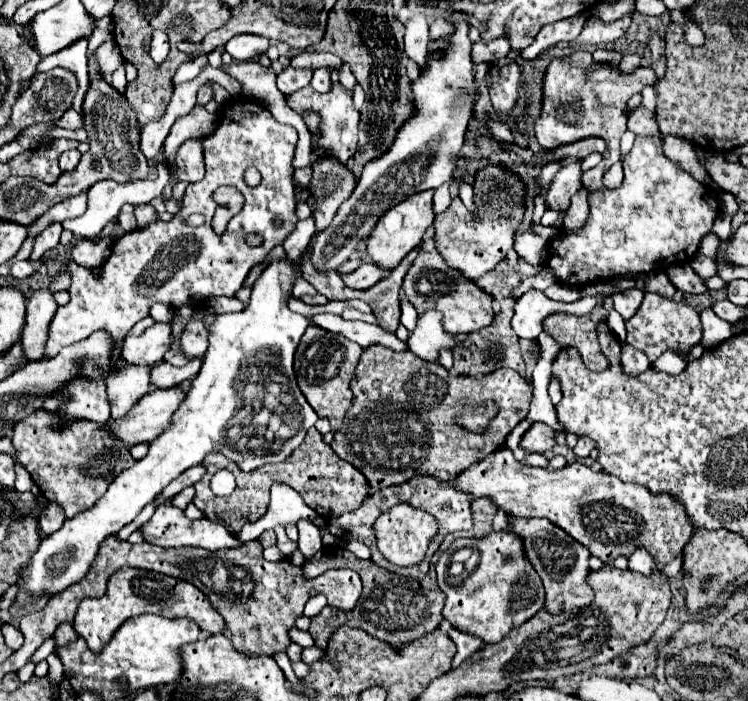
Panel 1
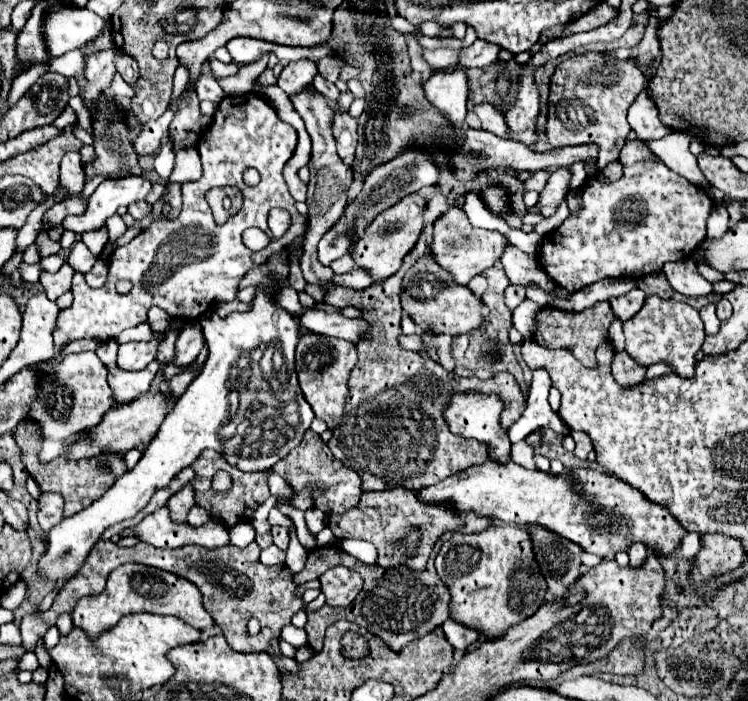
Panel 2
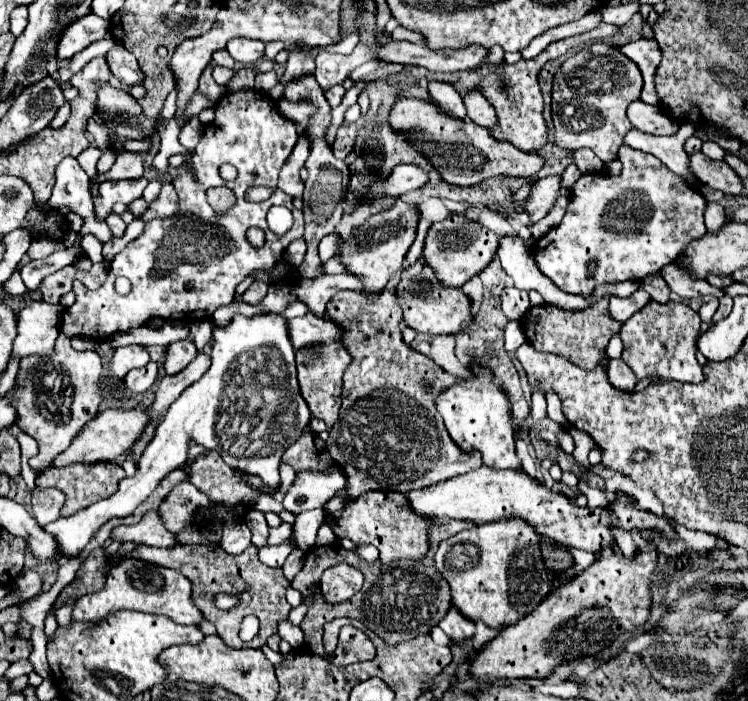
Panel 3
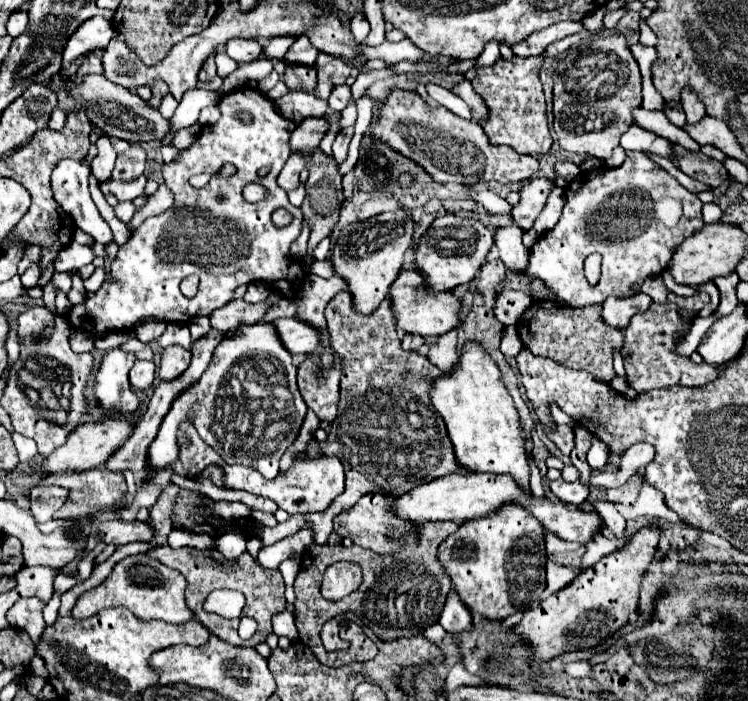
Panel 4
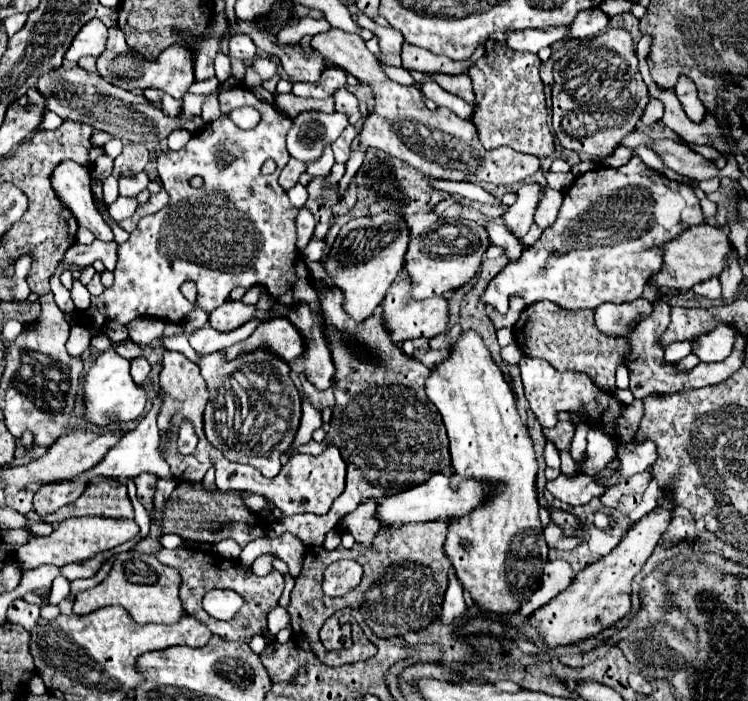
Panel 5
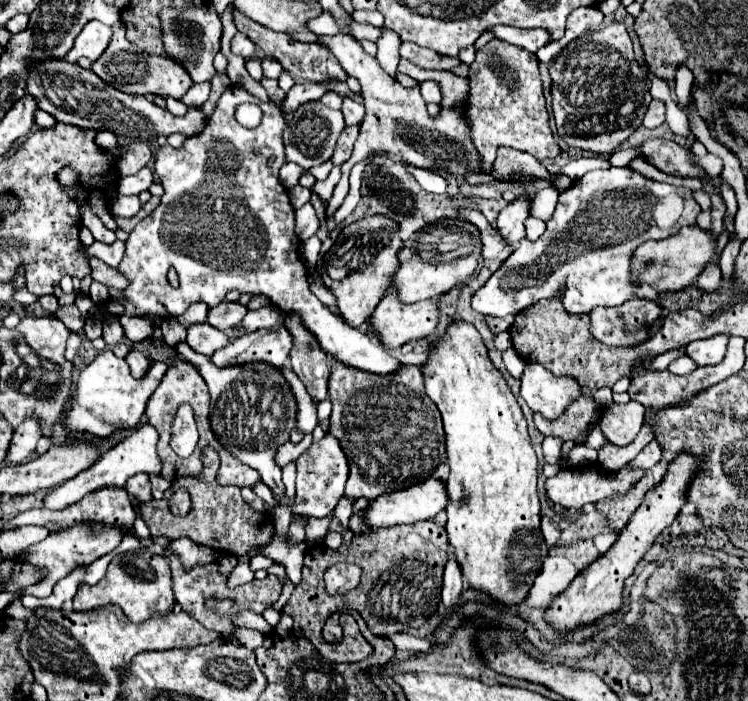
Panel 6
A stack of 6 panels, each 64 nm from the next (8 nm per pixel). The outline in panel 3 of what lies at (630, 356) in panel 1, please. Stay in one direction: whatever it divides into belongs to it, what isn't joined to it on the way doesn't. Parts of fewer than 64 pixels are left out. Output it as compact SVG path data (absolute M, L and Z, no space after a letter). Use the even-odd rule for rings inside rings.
M612 358L608 362L608 378L612 386L626 390L626 392L632 392L636 386L636 374L622 358Z

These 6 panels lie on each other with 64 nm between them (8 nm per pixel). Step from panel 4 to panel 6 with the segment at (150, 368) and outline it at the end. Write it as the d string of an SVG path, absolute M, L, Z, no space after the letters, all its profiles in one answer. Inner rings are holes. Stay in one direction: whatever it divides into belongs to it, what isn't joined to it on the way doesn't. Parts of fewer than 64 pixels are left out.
M132 350L132 352L126 356L126 362L128 362L128 366L130 366L132 376L136 376L136 378L144 378L146 372L150 370L150 362L148 362L138 350Z

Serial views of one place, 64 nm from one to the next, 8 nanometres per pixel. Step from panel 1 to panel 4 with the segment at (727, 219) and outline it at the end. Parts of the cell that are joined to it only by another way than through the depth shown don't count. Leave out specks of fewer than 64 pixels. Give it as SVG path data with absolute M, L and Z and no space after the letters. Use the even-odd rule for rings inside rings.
M710 202L710 204L704 204L704 222L706 224L716 224L716 222L720 222L720 218L722 218L722 208L716 204L716 202Z

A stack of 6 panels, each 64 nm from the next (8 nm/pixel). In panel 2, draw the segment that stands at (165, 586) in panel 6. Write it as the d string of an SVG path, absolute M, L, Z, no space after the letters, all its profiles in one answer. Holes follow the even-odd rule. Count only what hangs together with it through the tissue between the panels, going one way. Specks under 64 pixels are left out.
M122 564L120 568L112 570L106 582L106 590L100 596L84 596L76 604L72 620L74 620L74 626L80 628L88 636L88 640L96 642L100 634L114 628L122 616L128 616L132 612L178 616L198 630L208 630L216 626L212 614L208 614L208 610L204 608L200 590L192 582L176 574L168 574L164 570L148 568L142 564Z

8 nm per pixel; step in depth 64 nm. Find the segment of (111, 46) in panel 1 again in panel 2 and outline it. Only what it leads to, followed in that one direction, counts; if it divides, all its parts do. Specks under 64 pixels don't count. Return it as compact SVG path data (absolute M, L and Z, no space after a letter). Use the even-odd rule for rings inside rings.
M108 48L108 50L100 50L94 52L86 58L86 78L88 78L88 88L84 92L84 100L86 106L92 106L92 100L96 100L96 96L100 92L106 92L110 86L112 76L116 74L116 48Z

